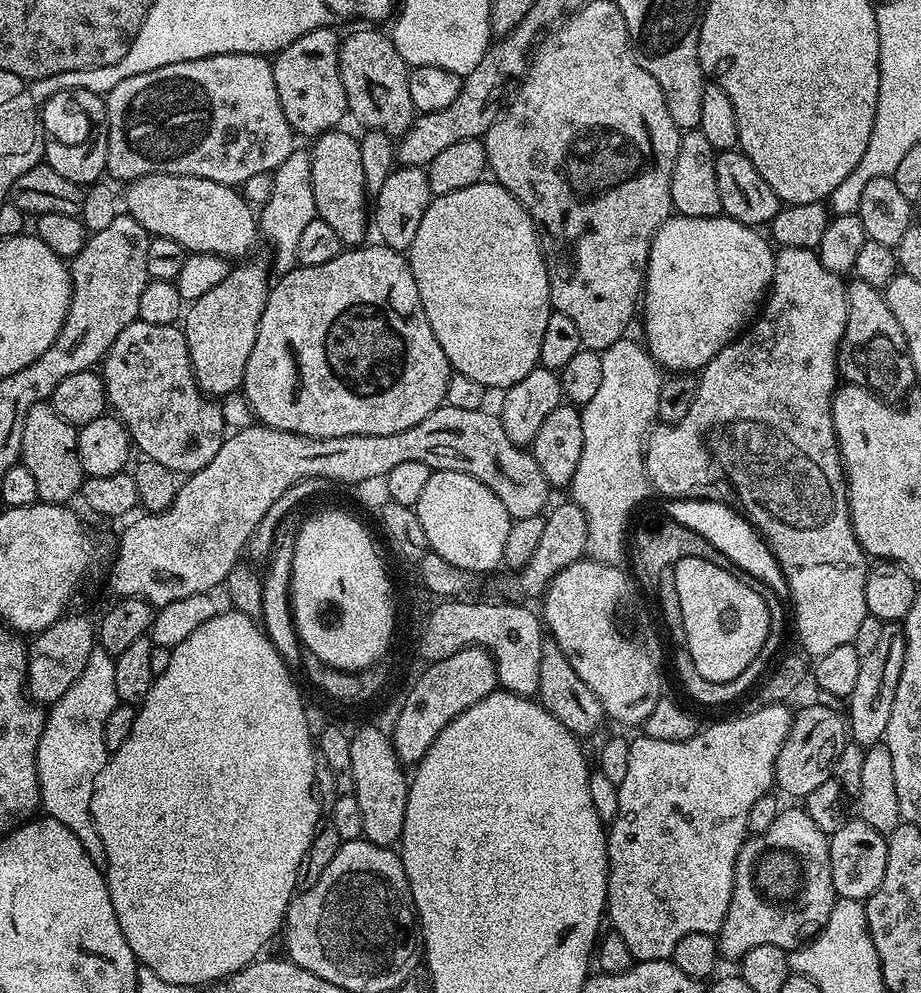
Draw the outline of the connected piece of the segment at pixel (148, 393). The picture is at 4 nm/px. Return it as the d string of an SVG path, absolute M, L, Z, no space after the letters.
M142 322L142 362L128 362L130 402L119 419L141 457L162 462L177 474L202 470L222 446L226 435L224 415L215 399L201 393L183 327Z

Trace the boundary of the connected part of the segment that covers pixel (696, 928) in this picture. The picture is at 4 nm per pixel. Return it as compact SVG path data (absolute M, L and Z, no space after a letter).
M724 718L721 724L712 724L709 728L701 727L696 735L691 736L686 742L662 742L655 740L649 736L640 734L638 738L629 743L630 762L626 769L626 778L622 778L622 782L618 785L616 793L618 794L618 810L616 817L610 821L610 827L607 829L608 838L608 902L606 905L606 916L610 921L611 927L618 934L622 934L622 938L626 938L626 946L630 946L633 957L637 961L641 960L667 960L672 955L674 946L678 946L678 938L686 938L686 934L716 934L719 933L722 922L726 918L726 910L730 910L730 898L734 890L734 870L736 869L736 859L742 850L744 841L749 835L748 819L750 818L750 806L754 806L754 802L758 802L758 798L769 795L773 791L774 781L776 779L776 764L740 764L740 756L736 756L736 752L732 752L732 748L736 748L736 744L740 744L740 724L734 724L730 718Z

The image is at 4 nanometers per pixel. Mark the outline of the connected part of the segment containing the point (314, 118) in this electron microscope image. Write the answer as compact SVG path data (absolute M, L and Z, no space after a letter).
M330 28L310 30L310 34L302 34L302 38L275 53L272 60L274 86L278 86L282 114L286 114L286 122L290 122L293 133L300 135L301 132L307 138L333 131L339 125L336 123L348 112L346 90L342 90L338 70L341 37L336 34Z

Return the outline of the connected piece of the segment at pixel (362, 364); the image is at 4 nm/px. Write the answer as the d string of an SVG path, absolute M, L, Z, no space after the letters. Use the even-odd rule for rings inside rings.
M383 242L375 243L341 251L338 258L330 262L322 262L322 266L305 268L298 266L293 272L287 272L271 285L268 301L262 310L262 318L258 326L258 338L254 338L254 350L250 350L250 358L246 362L242 385L242 395L247 400L253 417L267 428L277 428L283 432L314 438L398 434L402 430L410 430L410 426L418 426L422 418L434 414L434 410L438 410L444 404L446 386L454 374L454 369L448 363L442 346L438 346L438 338L434 338L434 330L430 330L430 322L426 318L422 298L418 298L418 286L414 282L414 274L407 259L397 249L390 248Z

